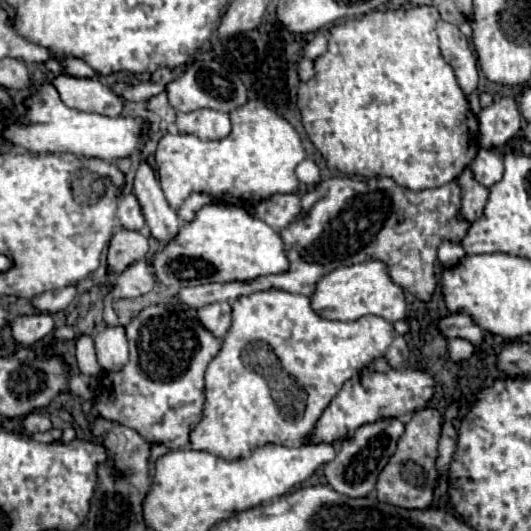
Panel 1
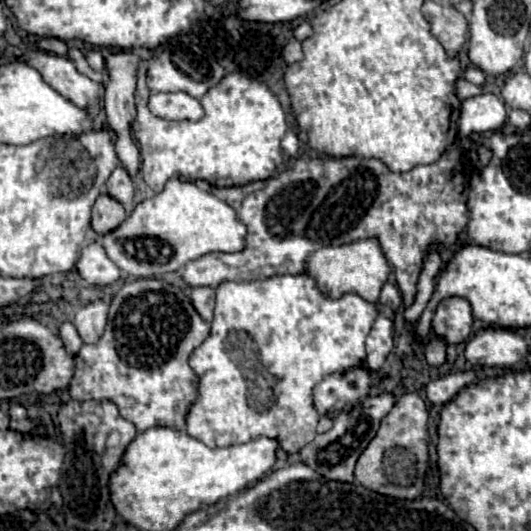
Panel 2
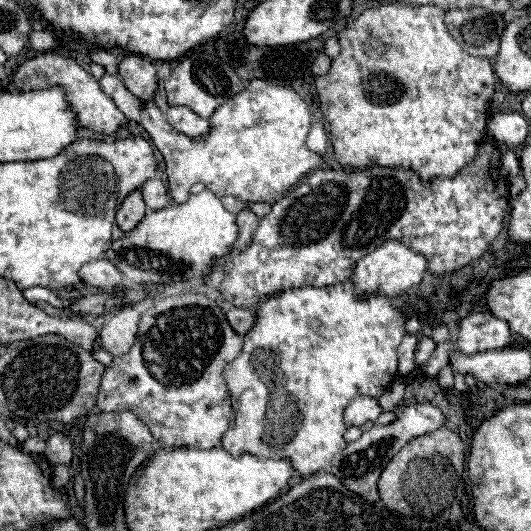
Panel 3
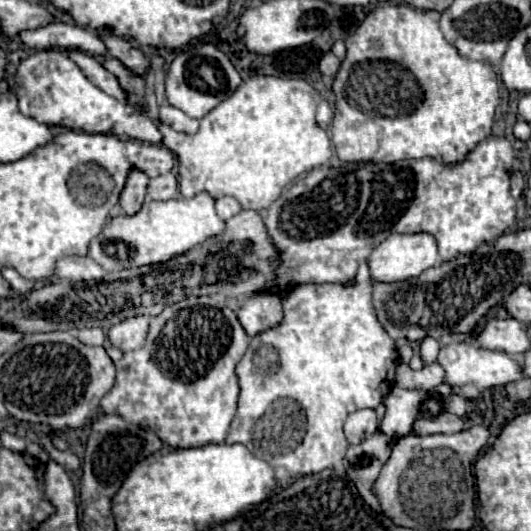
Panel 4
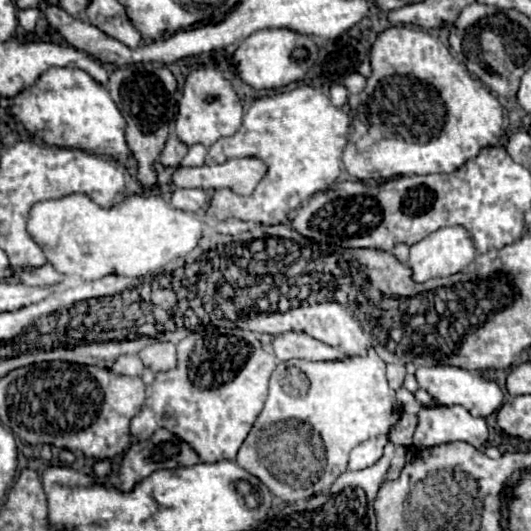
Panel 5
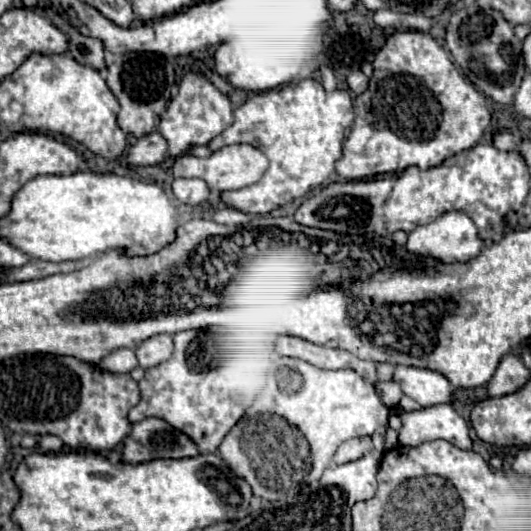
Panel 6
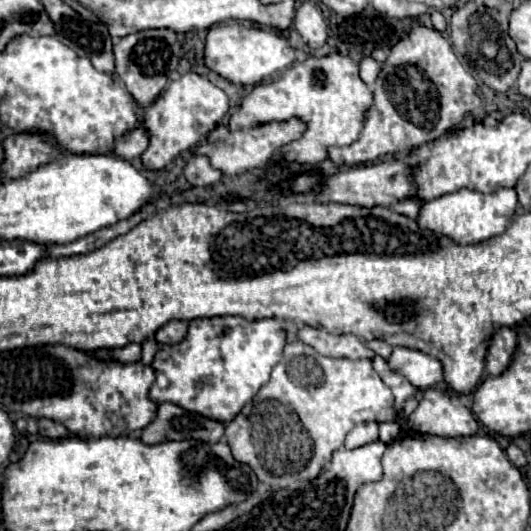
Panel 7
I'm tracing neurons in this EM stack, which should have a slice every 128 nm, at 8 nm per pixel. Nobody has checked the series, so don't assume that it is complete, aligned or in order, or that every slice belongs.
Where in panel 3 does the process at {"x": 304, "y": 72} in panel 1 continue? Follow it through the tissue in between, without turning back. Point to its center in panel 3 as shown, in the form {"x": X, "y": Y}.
{"x": 322, "y": 63}

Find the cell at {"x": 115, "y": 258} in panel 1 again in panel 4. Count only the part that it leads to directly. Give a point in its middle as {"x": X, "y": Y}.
{"x": 133, "y": 196}

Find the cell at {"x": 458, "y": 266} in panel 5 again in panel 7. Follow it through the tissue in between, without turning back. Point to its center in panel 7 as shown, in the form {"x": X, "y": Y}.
{"x": 468, "y": 217}

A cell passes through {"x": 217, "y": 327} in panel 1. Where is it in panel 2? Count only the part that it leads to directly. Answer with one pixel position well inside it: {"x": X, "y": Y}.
{"x": 203, "y": 299}

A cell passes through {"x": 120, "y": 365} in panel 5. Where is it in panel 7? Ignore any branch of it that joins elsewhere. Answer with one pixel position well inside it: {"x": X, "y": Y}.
{"x": 132, "y": 353}

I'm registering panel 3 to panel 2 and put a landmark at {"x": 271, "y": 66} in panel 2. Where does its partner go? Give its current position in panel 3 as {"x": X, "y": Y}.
{"x": 292, "y": 82}

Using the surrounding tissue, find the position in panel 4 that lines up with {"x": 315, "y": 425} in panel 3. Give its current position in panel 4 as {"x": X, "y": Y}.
{"x": 315, "y": 425}

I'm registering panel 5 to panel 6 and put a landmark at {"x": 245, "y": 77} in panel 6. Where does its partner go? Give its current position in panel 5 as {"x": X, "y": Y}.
{"x": 253, "y": 82}

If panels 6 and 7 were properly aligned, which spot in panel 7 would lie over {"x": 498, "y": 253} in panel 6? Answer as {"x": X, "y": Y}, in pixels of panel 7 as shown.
{"x": 500, "y": 233}

